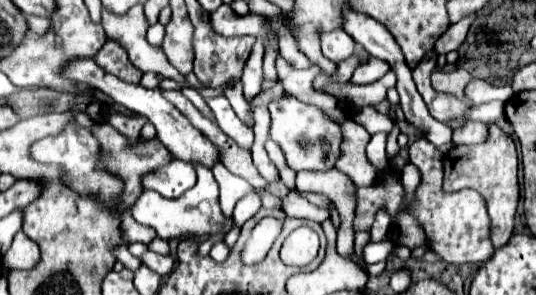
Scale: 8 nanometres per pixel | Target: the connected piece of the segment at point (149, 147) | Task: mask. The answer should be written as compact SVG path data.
M86 113L76 115L76 123L84 123L84 127L92 127L92 135L96 135L96 139L100 139L100 146L103 153L102 168L117 175L124 184L121 206L132 207L132 203L144 191L140 187L140 179L144 175L148 175L148 171L156 171L156 167L162 167L164 163L168 163L168 159L172 159L172 155L168 155L166 147L158 139L152 139L152 141L140 141L138 139L136 143L132 143L130 139L126 139L124 135L120 135L120 131L116 131L108 123L94 123Z

